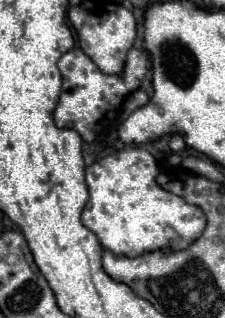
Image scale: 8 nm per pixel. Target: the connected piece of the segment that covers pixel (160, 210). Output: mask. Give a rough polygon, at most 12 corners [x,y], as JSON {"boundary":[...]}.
{"boundary":[[146,149],[86,169],[82,223],[126,257],[184,249],[204,213]]}

